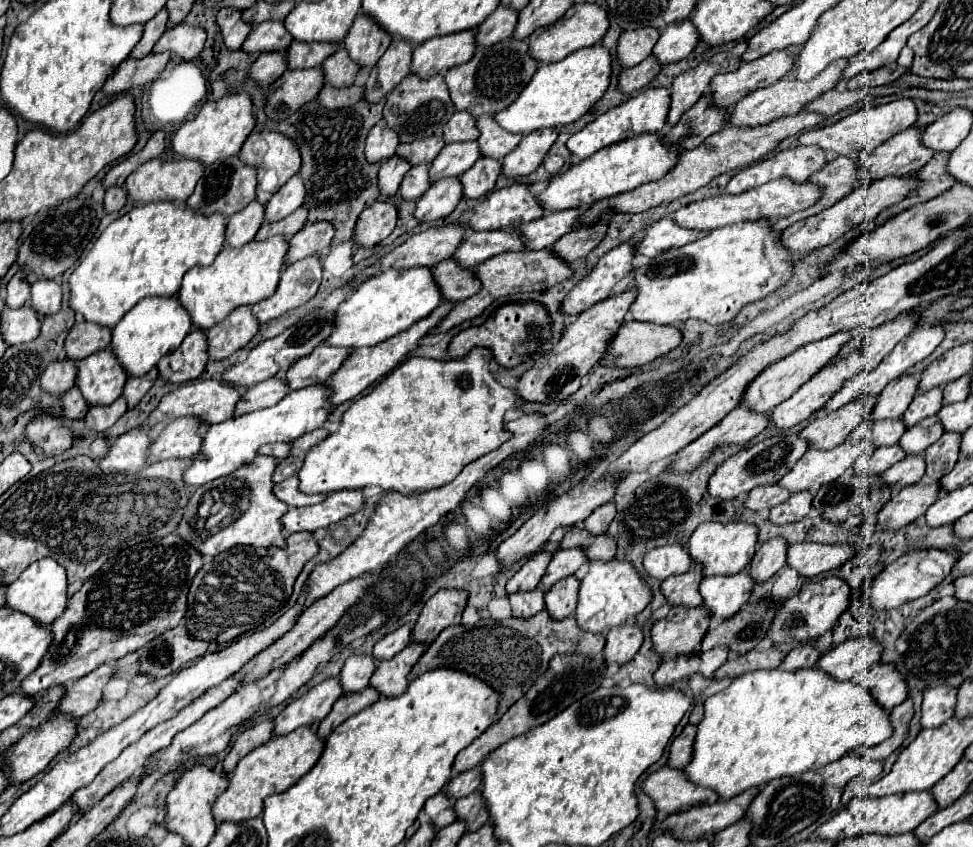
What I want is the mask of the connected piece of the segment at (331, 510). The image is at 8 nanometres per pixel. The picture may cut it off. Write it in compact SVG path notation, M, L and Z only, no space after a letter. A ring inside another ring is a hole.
M338 490L326 496L324 502L302 508L288 508L282 516L282 530L292 532L314 532L318 528L326 528L342 518L358 512L364 506L364 496L360 490Z

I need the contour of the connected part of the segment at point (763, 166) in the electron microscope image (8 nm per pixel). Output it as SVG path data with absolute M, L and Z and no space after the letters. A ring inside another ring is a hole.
M796 146L792 150L778 152L766 160L760 160L744 170L740 170L726 186L726 194L742 194L764 182L776 178L792 178L794 182L804 182L810 174L818 172L826 164L826 154L818 146Z

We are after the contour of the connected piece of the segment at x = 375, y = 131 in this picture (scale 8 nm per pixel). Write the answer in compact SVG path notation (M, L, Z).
M380 120L368 134L366 140L366 158L368 162L380 162L390 158L392 154L396 154L396 146L400 144L400 140L396 138L394 130L388 130L386 122Z

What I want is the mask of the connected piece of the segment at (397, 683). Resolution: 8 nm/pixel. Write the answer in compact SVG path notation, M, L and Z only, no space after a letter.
M410 642L400 654L392 656L390 660L378 662L376 672L370 680L370 686L376 688L382 696L398 696L408 686L408 674L418 658L426 652L426 644Z

